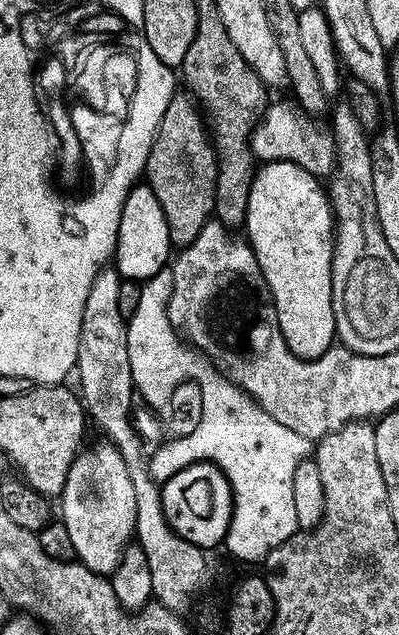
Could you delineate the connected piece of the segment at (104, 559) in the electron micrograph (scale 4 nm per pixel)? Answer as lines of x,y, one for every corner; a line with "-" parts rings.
101,441
95,446
87,445
74,457
74,463
68,468
68,476
64,480
64,488
60,495
60,503
62,502
60,520
64,528
68,528
68,536
72,540
77,561
97,574
110,576
120,564
122,553
135,537
136,488
132,488
132,476
128,476
126,457
118,451
113,442

